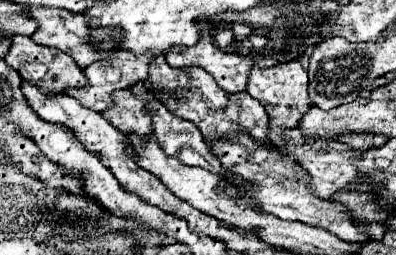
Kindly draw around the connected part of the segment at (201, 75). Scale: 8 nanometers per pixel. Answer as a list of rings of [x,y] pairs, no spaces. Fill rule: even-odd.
[[[159,56],[159,58],[155,58],[155,62],[151,62],[149,74],[151,74],[149,86],[167,86],[167,90],[175,90],[175,94],[183,94],[183,102],[165,102],[165,106],[179,118],[193,122],[201,130],[201,134],[207,142],[211,142],[217,136],[229,138],[237,132],[247,132],[247,134],[255,136],[257,140],[267,142],[267,112],[249,94],[239,94],[235,98],[227,98],[227,92],[217,86],[217,82],[215,82],[215,78],[211,78],[211,74],[207,74],[203,70],[189,70],[189,72],[175,70],[175,68],[167,66],[165,56]]]

